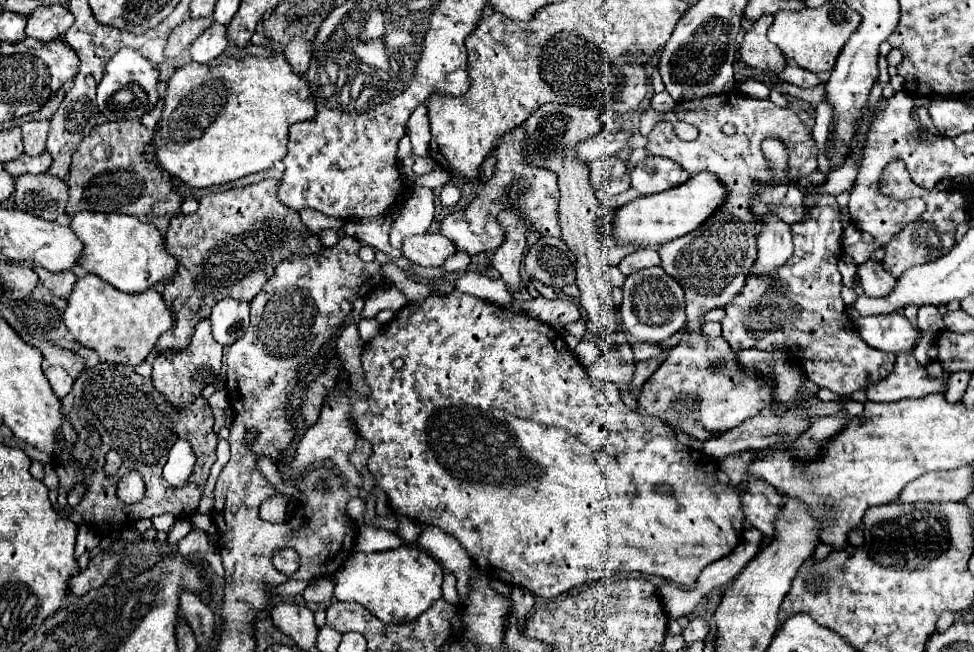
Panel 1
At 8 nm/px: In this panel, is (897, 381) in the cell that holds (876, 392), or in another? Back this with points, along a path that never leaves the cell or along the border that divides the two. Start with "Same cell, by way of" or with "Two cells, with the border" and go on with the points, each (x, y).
Same cell, by way of (877, 396)

